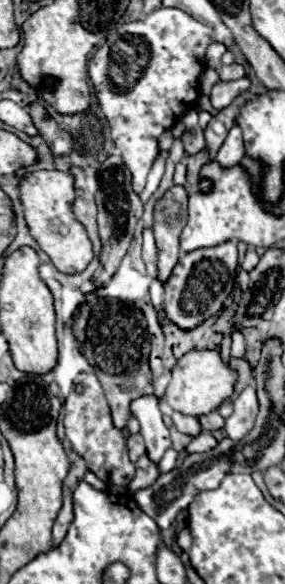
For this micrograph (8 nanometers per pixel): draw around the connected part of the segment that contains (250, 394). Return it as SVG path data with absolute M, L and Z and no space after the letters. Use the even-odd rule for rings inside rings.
M253 387L243 389L243 393L239 393L239 397L233 401L231 417L225 421L225 431L229 439L239 441L253 429L257 407L259 405L257 405L255 389Z

